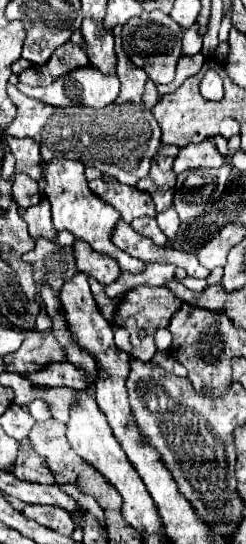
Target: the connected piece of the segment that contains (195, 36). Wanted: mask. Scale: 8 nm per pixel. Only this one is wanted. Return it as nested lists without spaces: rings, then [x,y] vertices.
[[[193,24],[191,30],[187,30],[185,36],[183,36],[183,52],[185,54],[197,54],[197,52],[201,52],[201,36],[199,36],[197,28],[199,26]]]

